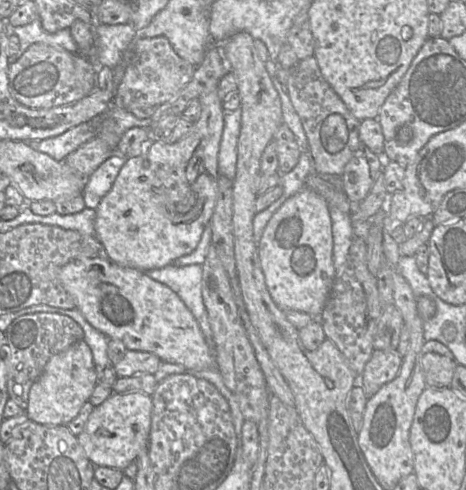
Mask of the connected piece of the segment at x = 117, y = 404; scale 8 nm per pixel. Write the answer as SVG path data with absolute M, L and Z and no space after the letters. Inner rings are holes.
M139 391L112 394L91 412L83 431L77 436L86 456L95 466L125 469L135 461L139 452L147 448L151 426L152 399L150 395Z

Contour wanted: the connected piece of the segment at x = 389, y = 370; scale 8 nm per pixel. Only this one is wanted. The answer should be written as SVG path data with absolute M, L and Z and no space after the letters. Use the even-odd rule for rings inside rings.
M374 350L360 375L366 398L375 395L382 386L398 375L403 357L397 350Z

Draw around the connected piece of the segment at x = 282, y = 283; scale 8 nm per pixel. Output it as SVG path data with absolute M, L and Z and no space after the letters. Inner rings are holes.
M308 188L286 200L268 221L258 243L258 255L267 289L279 308L320 314L336 277L326 200Z

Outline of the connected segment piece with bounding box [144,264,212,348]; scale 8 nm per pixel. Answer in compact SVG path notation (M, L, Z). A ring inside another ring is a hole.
M170 264L144 272L153 280L168 286L180 297L197 320L211 348L212 331L201 293L202 266L199 264L187 266Z

